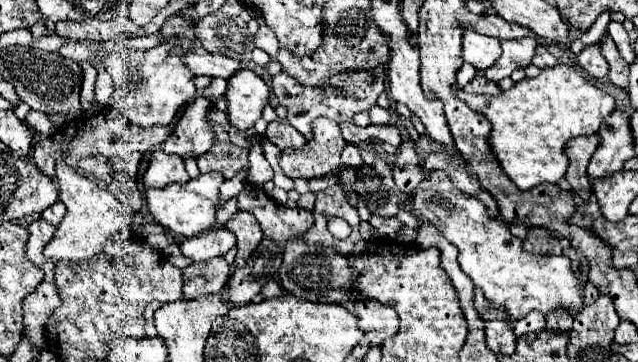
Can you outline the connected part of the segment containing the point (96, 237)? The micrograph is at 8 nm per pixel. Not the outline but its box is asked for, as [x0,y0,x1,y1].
[44,159,138,263]

